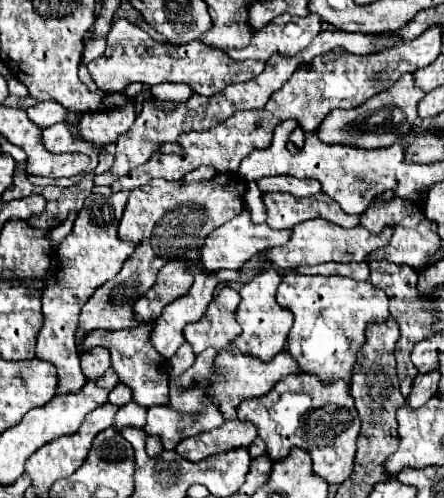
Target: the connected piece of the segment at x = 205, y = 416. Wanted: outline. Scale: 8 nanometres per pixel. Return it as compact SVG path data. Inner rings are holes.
M206 350L206 352L198 354L192 368L188 368L182 376L170 378L170 406L154 406L154 408L148 410L144 432L148 436L158 436L166 450L174 450L176 444L182 438L188 438L188 436L218 428L222 424L222 420L224 420L222 412L210 402L210 398L204 392L206 386L208 386L208 378L214 374L214 368L212 368L214 364L212 362L214 362L216 354L218 352L214 352L214 350ZM194 378L198 378L198 386L196 388L192 388L192 380Z

